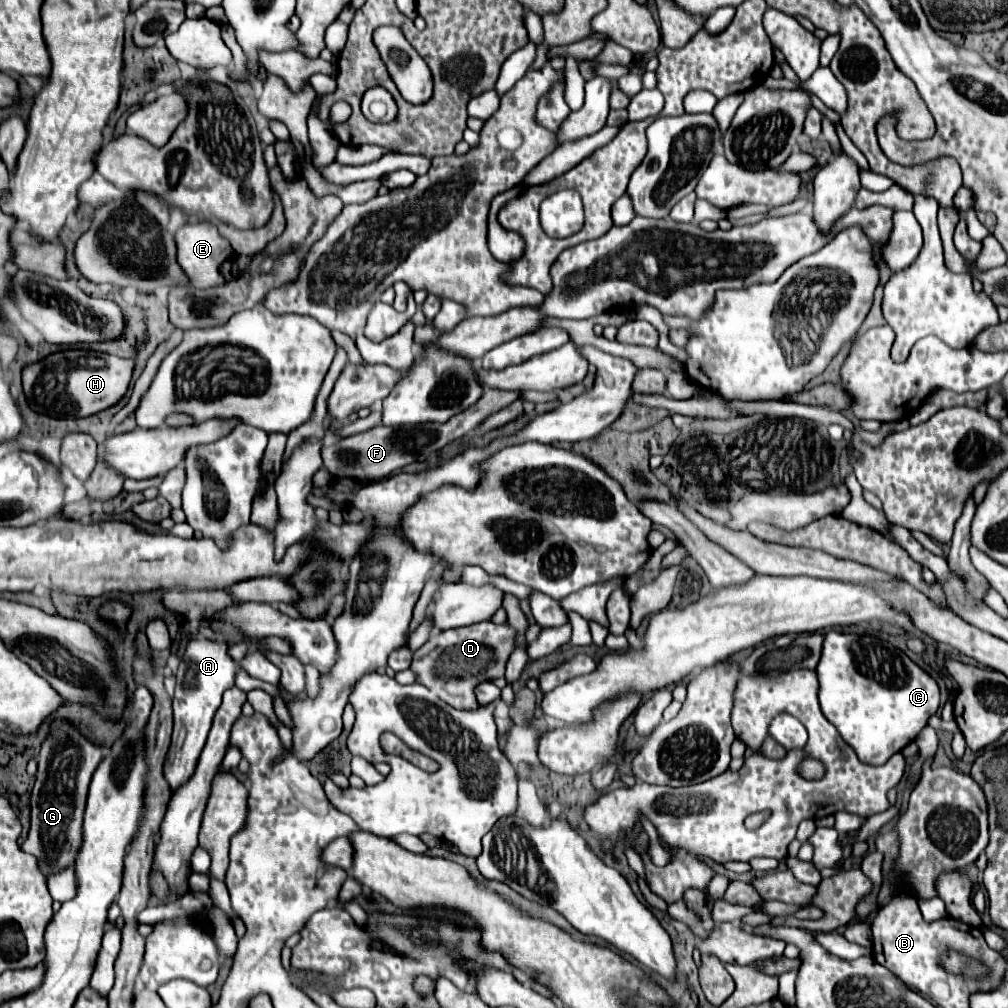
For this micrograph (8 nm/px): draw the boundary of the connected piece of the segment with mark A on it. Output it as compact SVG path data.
M195 638L189 640L185 654L181 658L179 670L177 670L177 688L173 696L173 736L171 746L165 758L163 776L167 778L167 784L171 786L171 792L175 792L183 782L187 782L199 760L200 753L206 743L211 720L221 704L221 696L227 688L235 684L235 674L239 670L237 662L229 656L231 644L219 642L219 640L205 640Z

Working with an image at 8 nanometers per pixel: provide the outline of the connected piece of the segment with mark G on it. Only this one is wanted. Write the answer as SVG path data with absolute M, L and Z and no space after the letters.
M57 720L55 724L61 726L51 728L39 754L39 770L31 792L31 830L23 842L23 850L37 858L45 880L75 862L75 850L79 850L79 842L83 842L83 812L89 782L101 762L99 746L93 746L87 738L79 736L71 724L63 720Z

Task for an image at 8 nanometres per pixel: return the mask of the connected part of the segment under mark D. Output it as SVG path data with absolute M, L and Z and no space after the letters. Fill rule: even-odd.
M491 620L477 622L447 632L435 632L429 642L413 654L411 670L417 674L419 684L433 690L441 700L445 700L453 708L473 710L479 706L473 688L479 686L479 682L505 676L505 664L513 648L515 630L511 630L507 624L495 626Z

